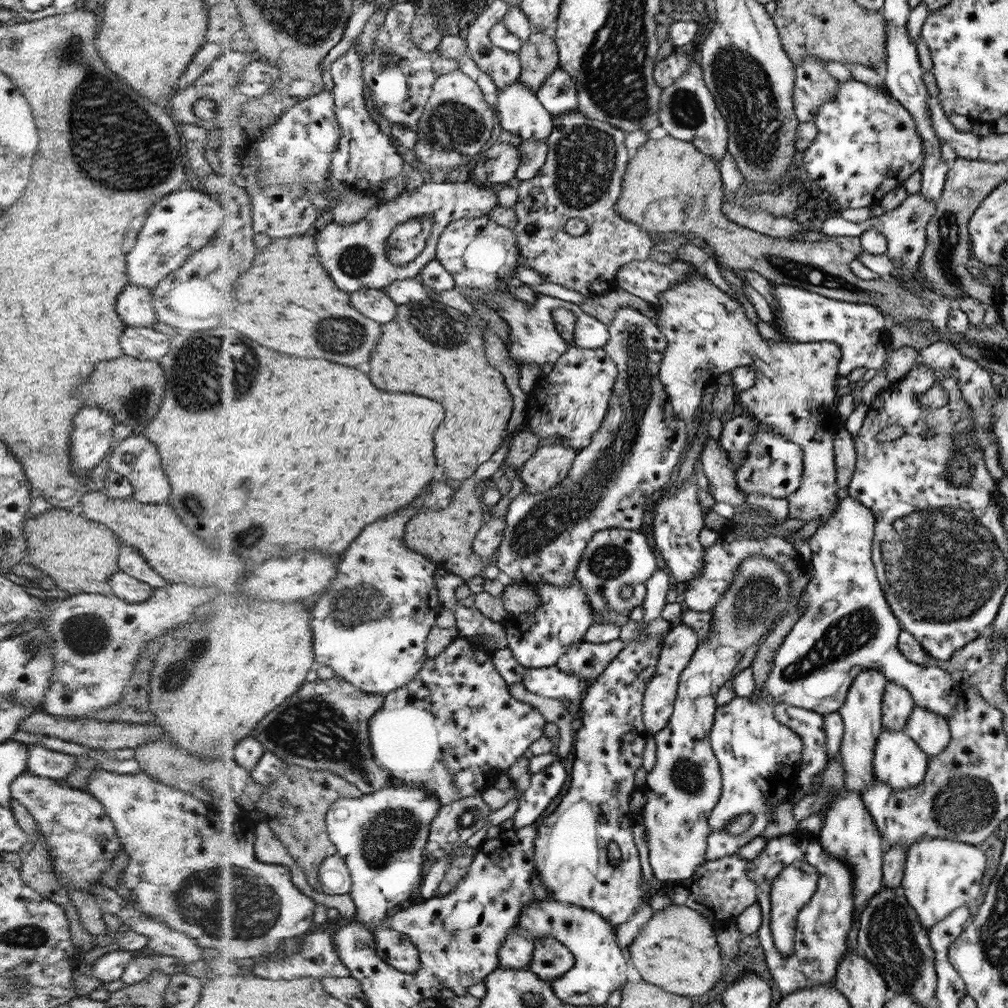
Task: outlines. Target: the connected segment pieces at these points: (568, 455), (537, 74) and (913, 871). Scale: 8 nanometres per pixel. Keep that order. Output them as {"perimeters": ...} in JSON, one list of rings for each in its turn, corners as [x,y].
{"perimeters":[[[[558,437],[548,439],[518,470],[518,479],[526,485],[524,493],[544,493],[566,479],[578,451],[566,447]]],[[[533,27],[518,53],[523,68],[520,79],[522,85],[538,92],[548,76],[559,67],[559,52],[552,32],[539,32]]],[[[922,837],[906,851],[900,890],[925,928],[934,927],[954,910],[973,903],[980,896],[986,854],[979,846],[947,838]]]]}

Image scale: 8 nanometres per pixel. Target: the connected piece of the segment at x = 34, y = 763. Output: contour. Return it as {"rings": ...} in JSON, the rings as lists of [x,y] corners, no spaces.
{"rings":[[[38,743],[27,745],[29,753],[26,772],[30,774],[58,781],[66,778],[74,768],[74,755],[54,751]]]}

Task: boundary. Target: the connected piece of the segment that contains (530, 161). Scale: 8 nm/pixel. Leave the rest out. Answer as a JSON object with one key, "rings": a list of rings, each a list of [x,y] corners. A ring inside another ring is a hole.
{"rings":[[[523,140],[519,145],[521,159],[516,169],[515,183],[534,178],[544,166],[548,145],[545,140]]]}

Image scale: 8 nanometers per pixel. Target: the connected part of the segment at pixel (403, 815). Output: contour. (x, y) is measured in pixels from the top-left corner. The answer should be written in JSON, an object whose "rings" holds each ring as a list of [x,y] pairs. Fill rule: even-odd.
{"rings":[[[388,784],[374,794],[362,798],[344,798],[333,804],[328,823],[331,838],[340,856],[349,863],[353,874],[352,897],[357,903],[358,923],[376,931],[382,959],[400,971],[422,969],[421,952],[410,936],[386,926],[388,914],[420,891],[426,875],[426,846],[431,837],[434,819],[441,812],[441,798],[430,794],[428,786],[396,786]]]}

